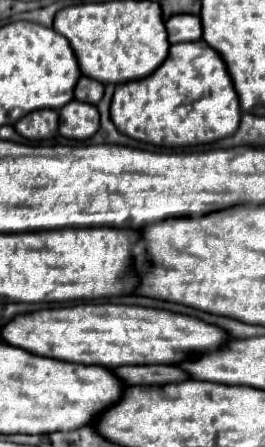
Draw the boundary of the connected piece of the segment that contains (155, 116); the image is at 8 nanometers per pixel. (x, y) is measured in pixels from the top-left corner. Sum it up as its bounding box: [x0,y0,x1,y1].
[111,39,241,147]

